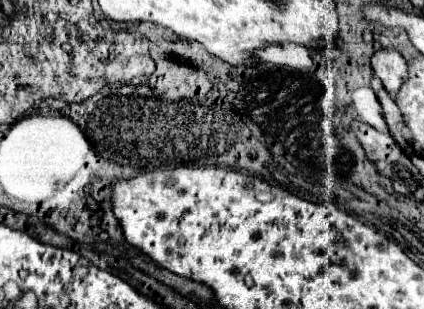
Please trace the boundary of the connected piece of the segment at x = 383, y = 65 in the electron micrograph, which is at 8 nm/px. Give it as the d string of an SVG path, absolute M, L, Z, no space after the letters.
M394 48L378 50L372 56L372 70L384 84L388 94L398 94L402 88L402 82L408 80L408 64L402 58L402 54Z

